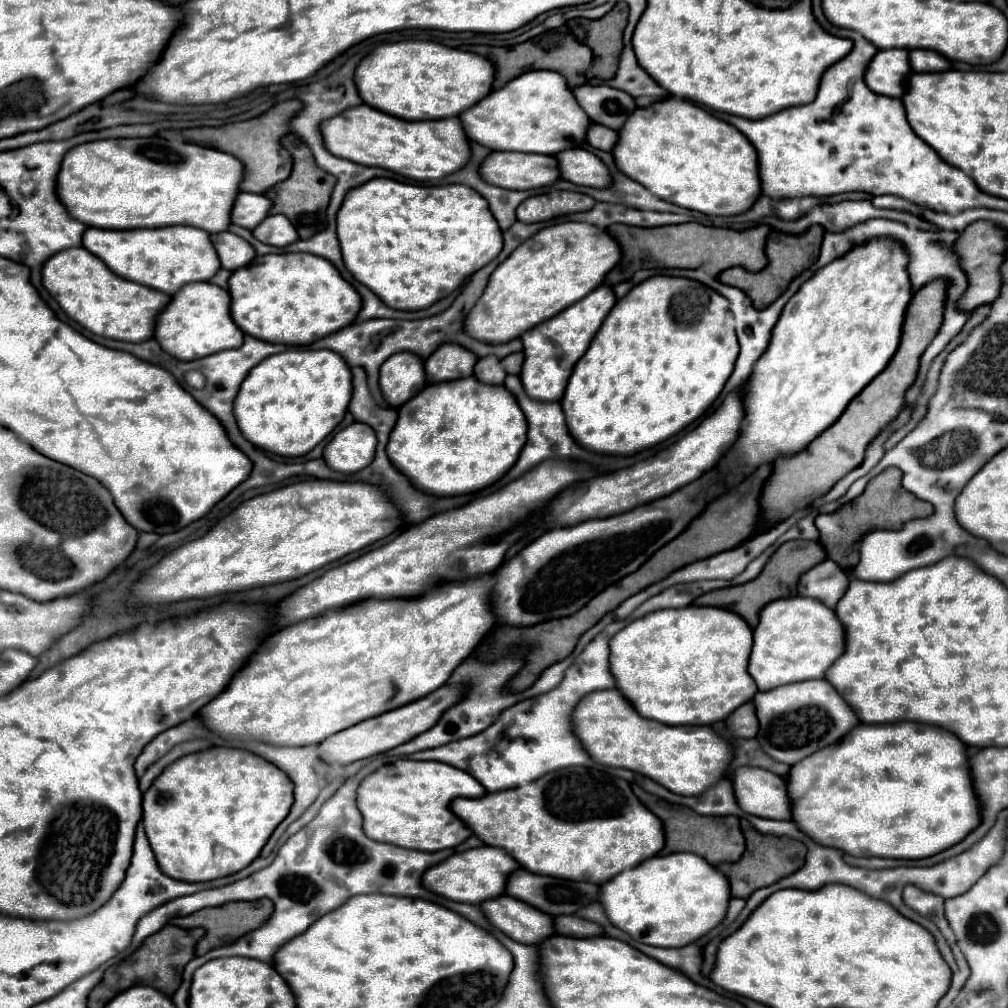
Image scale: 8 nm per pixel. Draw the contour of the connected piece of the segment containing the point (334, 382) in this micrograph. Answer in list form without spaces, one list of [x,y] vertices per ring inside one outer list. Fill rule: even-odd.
[[[285,350],[255,366],[233,402],[241,434],[261,450],[297,458],[311,452],[343,420],[351,398],[351,370],[331,350]]]

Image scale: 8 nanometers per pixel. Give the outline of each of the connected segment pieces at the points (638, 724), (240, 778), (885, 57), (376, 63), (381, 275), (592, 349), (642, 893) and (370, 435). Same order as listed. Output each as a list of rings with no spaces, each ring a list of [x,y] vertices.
[[[617,688],[587,694],[573,712],[573,732],[597,764],[629,768],[681,796],[697,796],[715,786],[733,760],[731,744],[711,726],[665,726],[641,718]]]
[[[209,748],[167,766],[143,794],[143,826],[163,874],[185,882],[207,882],[249,866],[269,840],[275,826],[289,814],[293,784],[267,760],[235,748]]]
[[[879,50],[865,72],[865,84],[875,94],[901,98],[909,74],[909,50]]]
[[[427,40],[383,44],[361,60],[355,84],[365,104],[403,120],[439,120],[459,116],[491,92],[493,64],[477,54]]]
[[[375,178],[345,196],[337,214],[337,236],[349,272],[373,290],[389,308],[423,310],[455,292],[469,276],[495,260],[503,248],[503,236],[485,198],[463,184],[417,186],[391,178]]]
[[[653,276],[637,284],[613,306],[591,340],[589,350],[573,368],[565,396],[561,398],[569,434],[583,448],[597,454],[621,456],[653,448],[707,412],[729,380],[737,354],[739,344],[733,314],[721,294],[697,280]]]
[[[691,852],[653,856],[605,882],[599,898],[613,926],[637,942],[659,948],[681,948],[711,932],[723,922],[729,900],[729,878]]]
[[[353,422],[333,436],[333,440],[323,450],[323,458],[331,470],[341,474],[355,474],[371,464],[375,446],[377,438],[373,428]]]

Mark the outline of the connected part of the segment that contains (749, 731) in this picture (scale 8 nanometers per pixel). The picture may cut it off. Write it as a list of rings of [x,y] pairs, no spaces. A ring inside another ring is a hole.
[[[745,702],[743,706],[739,706],[739,710],[729,714],[729,718],[725,722],[731,728],[733,736],[737,736],[737,738],[757,736],[757,714],[753,710],[753,702]]]

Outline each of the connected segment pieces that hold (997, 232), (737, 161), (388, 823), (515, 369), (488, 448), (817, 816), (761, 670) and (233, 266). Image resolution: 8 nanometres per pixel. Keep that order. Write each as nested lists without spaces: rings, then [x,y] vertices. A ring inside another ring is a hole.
[[[973,222],[965,228],[965,232],[961,232],[961,238],[955,242],[953,250],[957,250],[957,256],[961,258],[961,268],[965,274],[969,274],[969,290],[965,292],[965,298],[961,298],[961,310],[973,310],[981,304],[991,304],[999,296],[1001,288],[999,264],[1003,262],[1003,254],[1007,250],[1005,232],[991,222]]]
[[[685,100],[637,108],[613,148],[617,168],[671,204],[707,216],[743,214],[761,196],[757,152],[733,126]]]
[[[405,758],[377,768],[361,782],[357,790],[357,808],[363,814],[363,830],[371,840],[437,852],[453,848],[473,834],[469,826],[449,810],[449,802],[453,802],[453,798],[481,798],[485,794],[485,788],[463,770],[443,762],[417,762]]]
[[[517,352],[517,354],[509,354],[501,360],[501,366],[507,374],[519,374],[521,372],[521,366],[523,366],[523,354]]]
[[[473,376],[453,382],[425,386],[415,398],[399,408],[399,418],[389,436],[387,454],[393,466],[409,478],[409,482],[431,496],[461,496],[479,492],[495,484],[517,462],[517,454],[527,442],[527,422],[515,398],[503,386],[485,386]]]
[[[923,722],[859,724],[841,742],[797,762],[787,776],[787,786],[799,830],[817,844],[839,848],[851,856],[929,858],[955,846],[981,824],[967,746],[955,734]]]
[[[789,596],[769,602],[753,632],[749,674],[759,690],[771,690],[805,678],[823,678],[829,666],[845,652],[845,628],[823,602],[805,596]]]
[[[231,232],[211,234],[211,242],[213,242],[213,246],[221,258],[221,266],[225,270],[231,270],[231,272],[247,266],[257,256],[253,246],[245,238],[231,234]]]

